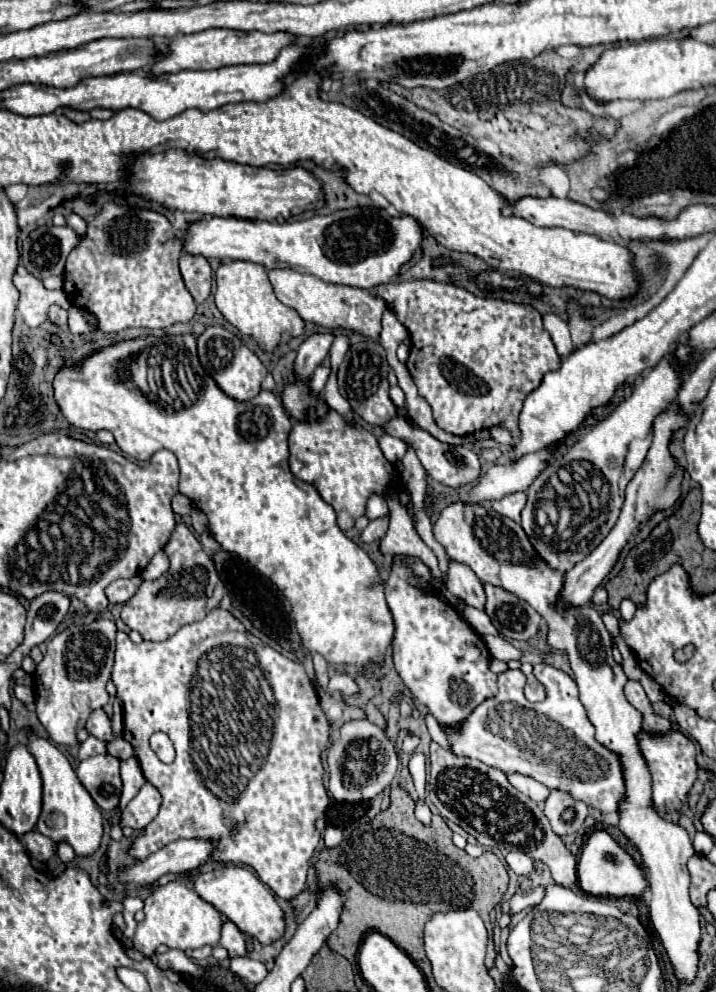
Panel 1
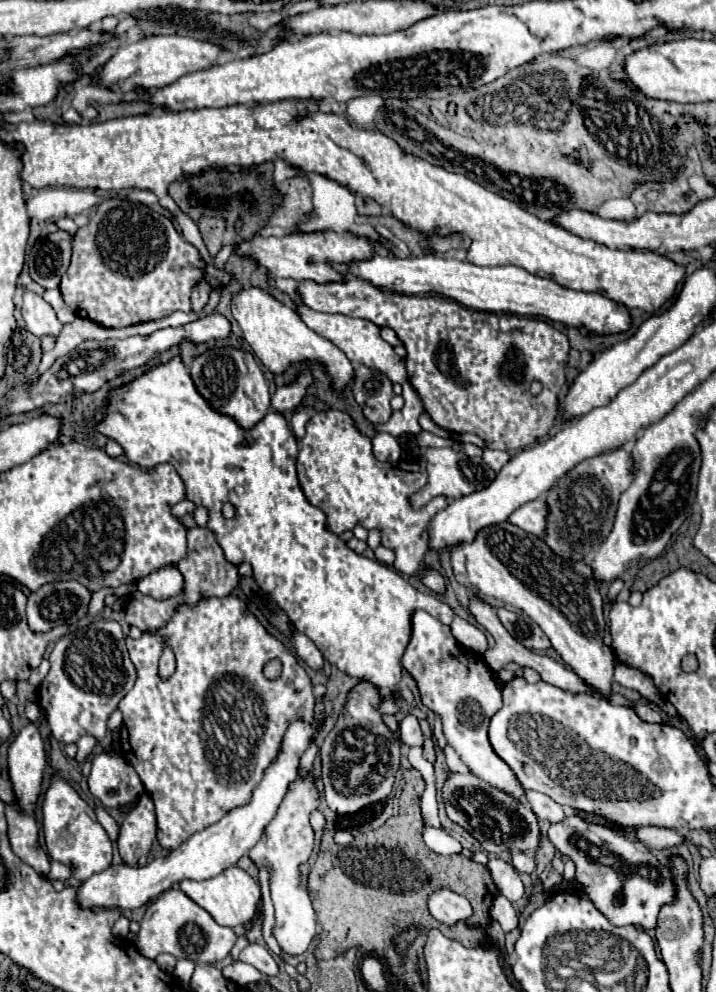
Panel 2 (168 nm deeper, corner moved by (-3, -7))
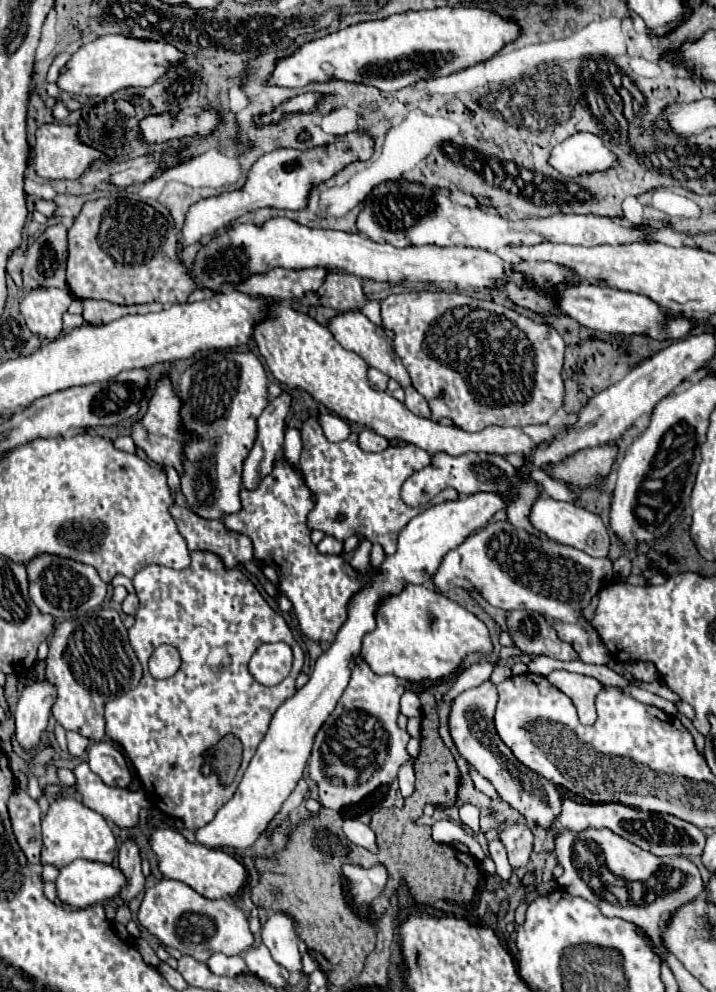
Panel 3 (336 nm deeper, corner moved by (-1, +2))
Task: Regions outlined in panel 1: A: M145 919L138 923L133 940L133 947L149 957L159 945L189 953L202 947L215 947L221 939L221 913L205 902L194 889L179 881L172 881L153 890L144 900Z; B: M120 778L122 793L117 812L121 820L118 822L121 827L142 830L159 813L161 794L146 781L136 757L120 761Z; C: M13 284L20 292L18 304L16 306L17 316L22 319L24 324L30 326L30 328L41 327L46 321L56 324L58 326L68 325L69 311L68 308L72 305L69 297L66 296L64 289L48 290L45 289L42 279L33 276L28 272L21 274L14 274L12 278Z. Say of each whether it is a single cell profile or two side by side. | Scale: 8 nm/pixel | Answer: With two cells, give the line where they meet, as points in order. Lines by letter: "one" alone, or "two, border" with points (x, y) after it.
A: one
B: two, border (145, 780), (138, 789), (138, 792), (119, 812)
C: two, border (67, 309), (58, 304), (52, 304), (47, 310), (48, 320)

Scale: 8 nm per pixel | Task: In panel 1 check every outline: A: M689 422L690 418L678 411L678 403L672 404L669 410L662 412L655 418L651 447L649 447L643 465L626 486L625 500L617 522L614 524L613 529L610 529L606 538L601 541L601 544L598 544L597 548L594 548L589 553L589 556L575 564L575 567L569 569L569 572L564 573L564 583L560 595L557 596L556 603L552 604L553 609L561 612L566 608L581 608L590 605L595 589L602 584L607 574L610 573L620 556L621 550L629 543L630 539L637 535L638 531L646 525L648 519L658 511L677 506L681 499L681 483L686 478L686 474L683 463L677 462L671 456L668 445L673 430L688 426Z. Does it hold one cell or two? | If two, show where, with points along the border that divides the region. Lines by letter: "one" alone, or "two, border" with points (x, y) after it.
A: one

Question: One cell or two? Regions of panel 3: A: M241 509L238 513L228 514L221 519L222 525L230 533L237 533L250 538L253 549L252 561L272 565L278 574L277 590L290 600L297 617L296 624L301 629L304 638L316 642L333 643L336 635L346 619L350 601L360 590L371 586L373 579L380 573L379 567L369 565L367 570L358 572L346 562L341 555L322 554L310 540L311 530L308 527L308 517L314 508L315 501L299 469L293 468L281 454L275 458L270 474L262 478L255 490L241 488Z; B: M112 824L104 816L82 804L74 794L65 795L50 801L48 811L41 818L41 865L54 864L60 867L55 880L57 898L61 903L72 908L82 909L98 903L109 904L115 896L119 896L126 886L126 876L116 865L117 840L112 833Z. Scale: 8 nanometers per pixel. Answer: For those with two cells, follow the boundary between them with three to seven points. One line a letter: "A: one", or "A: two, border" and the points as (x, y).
A: one
B: two, border (115, 862), (77, 858), (67, 865), (60, 867)

